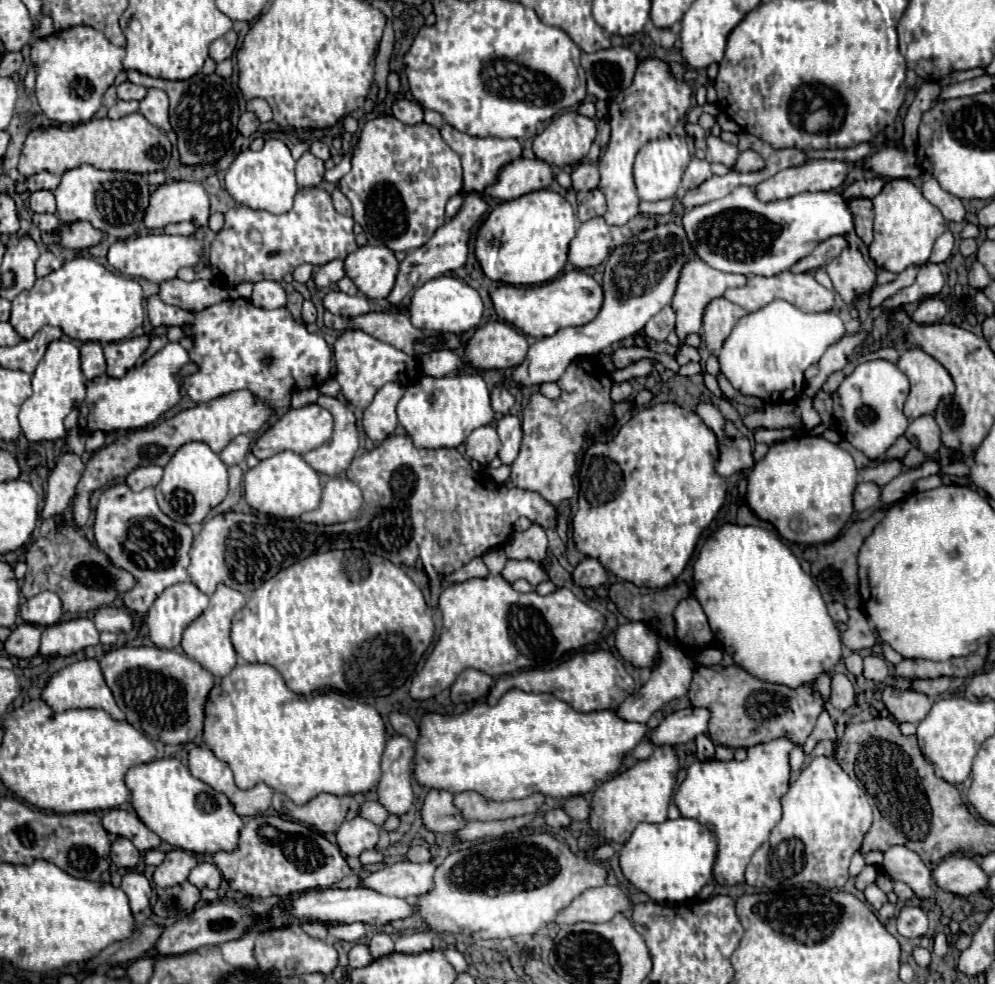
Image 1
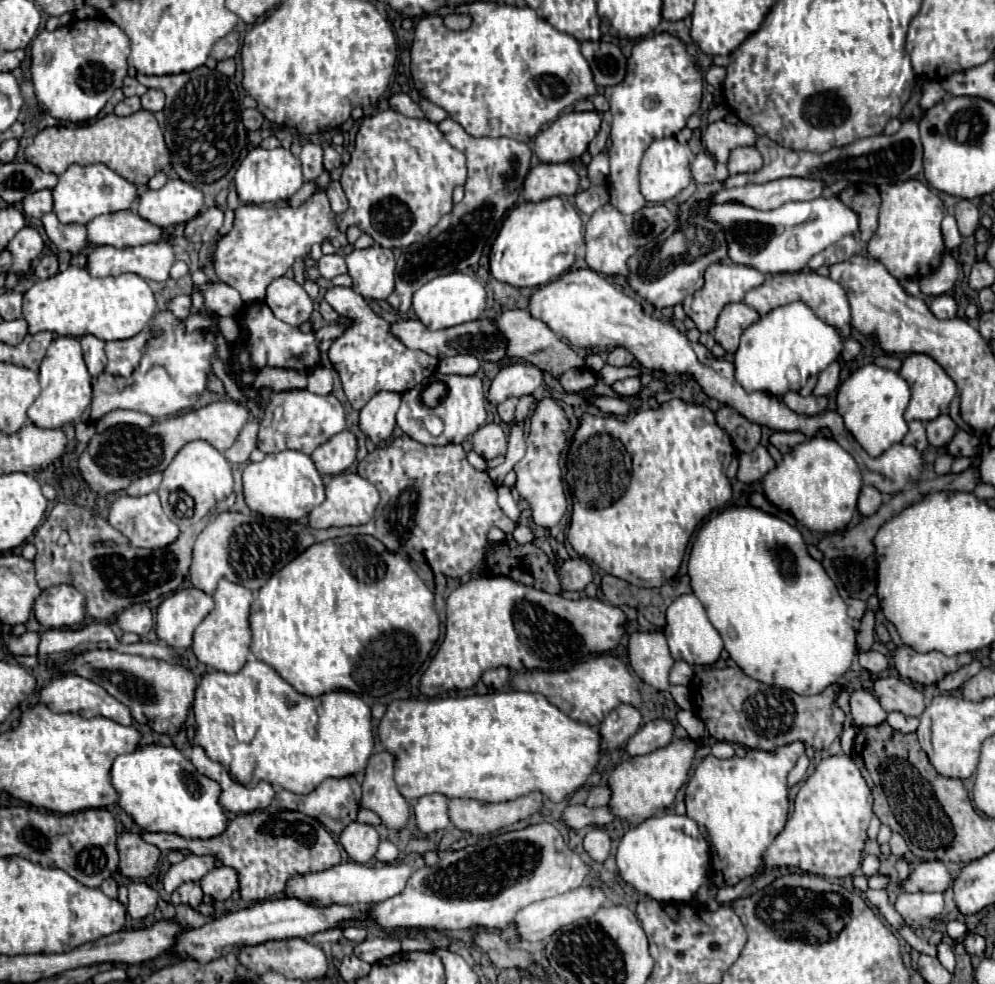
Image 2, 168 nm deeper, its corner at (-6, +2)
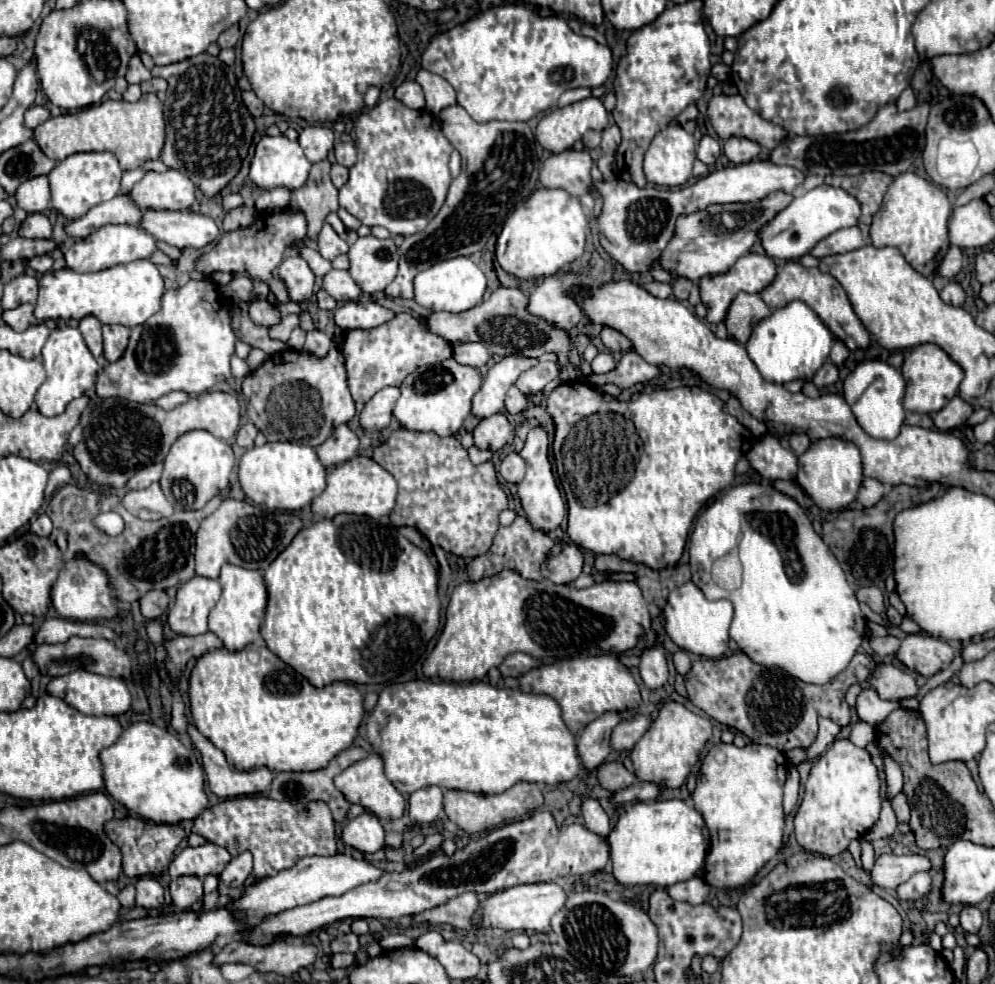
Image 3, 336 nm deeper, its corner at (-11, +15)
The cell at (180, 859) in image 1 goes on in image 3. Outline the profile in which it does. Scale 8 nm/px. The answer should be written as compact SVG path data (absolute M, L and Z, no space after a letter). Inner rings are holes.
M207 842L205 846L197 846L197 848L183 848L173 862L169 864L169 876L171 878L179 878L185 874L193 874L197 878L205 878L207 874L219 876L223 872L223 868L229 864L231 856L225 848Z

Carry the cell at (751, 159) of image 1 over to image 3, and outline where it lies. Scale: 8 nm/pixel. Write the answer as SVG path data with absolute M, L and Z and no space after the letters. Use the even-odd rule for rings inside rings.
M729 138L723 146L723 152L733 164L743 164L755 160L761 154L761 146L747 138Z

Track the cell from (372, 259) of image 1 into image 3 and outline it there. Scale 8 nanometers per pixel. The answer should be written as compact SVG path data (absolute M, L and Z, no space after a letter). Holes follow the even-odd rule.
M375 236L359 238L353 244L353 248L349 248L347 256L349 256L349 262L351 262L349 274L365 294L371 294L371 296L381 294L393 282L393 278L397 276L397 260L399 258L397 258L397 246L391 238L387 238L387 240L379 240Z

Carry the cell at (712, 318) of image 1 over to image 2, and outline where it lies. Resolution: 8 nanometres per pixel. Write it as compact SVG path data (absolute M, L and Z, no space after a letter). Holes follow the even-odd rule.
M730 303L722 309L718 323L714 327L714 339L718 345L722 345L728 353L734 353L738 349L738 341L742 331L758 321L758 313L744 305L744 303Z

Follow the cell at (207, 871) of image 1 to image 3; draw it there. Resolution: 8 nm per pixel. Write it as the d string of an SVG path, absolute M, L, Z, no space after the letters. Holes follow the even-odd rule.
M243 852L229 862L229 866L223 870L223 874L219 878L231 888L239 888L247 882L251 872L253 872L253 856L251 856L251 852Z

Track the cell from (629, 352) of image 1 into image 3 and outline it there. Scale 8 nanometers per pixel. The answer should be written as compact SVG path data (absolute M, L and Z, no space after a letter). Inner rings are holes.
M603 326L601 334L599 334L601 342L615 354L625 354L631 350L631 342L627 336L623 336L619 330L615 328L609 328L609 326Z

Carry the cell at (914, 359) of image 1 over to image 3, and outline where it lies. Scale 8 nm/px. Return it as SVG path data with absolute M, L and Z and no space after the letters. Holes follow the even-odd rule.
M921 344L909 350L905 356L901 374L907 380L903 406L905 410L917 412L917 414L939 412L939 408L943 408L957 394L959 384L963 380L963 368L959 368L959 364L955 364L955 360L951 360L951 356L947 356L947 352L943 352L935 344Z

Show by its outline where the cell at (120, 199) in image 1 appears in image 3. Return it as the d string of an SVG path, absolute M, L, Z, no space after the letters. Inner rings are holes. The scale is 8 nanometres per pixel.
M83 152L83 154L71 154L65 160L61 160L49 174L51 184L51 206L61 212L65 218L75 220L93 206L111 200L119 194L119 182L121 182L121 168L113 154L109 152Z

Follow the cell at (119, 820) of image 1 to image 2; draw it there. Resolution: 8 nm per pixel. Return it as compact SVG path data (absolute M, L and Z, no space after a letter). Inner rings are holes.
M254 811L246 815L236 815L228 829L220 837L212 839L184 839L170 833L140 833L146 843L156 845L160 851L184 849L194 855L212 855L222 865L232 867L238 873L240 897L244 901L264 901L280 897L286 885L296 875L310 875L318 871L332 869L342 863L340 845L324 829L324 825L298 811Z

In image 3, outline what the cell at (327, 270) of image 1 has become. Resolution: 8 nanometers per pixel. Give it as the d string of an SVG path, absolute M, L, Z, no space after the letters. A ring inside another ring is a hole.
M323 224L321 232L319 232L319 238L317 238L317 250L323 258L333 260L339 254L345 254L349 250L349 246L347 246L345 240L341 240L337 236L337 232L331 228L331 224Z

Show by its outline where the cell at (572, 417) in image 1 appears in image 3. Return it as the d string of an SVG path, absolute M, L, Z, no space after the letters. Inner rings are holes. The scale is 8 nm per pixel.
M537 426L535 430L529 432L527 440L525 440L525 446L521 450L521 458L525 460L527 464L527 474L525 478L519 482L517 486L517 498L525 510L525 516L527 516L527 522L535 528L535 530L541 530L541 532L549 532L549 530L555 530L565 514L567 514L567 506L561 498L561 492L557 488L557 482L553 478L553 472L551 472L551 464L549 464L549 440L547 440L547 432Z

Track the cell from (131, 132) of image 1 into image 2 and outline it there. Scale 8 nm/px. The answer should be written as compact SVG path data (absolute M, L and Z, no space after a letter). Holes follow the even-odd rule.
M144 109L128 117L106 115L84 125L46 127L34 137L34 143L24 149L24 157L28 163L34 163L42 171L50 171L56 175L62 175L72 163L104 163L134 185L146 185L158 171L162 171L170 163L170 151L166 149L164 133L156 117Z

